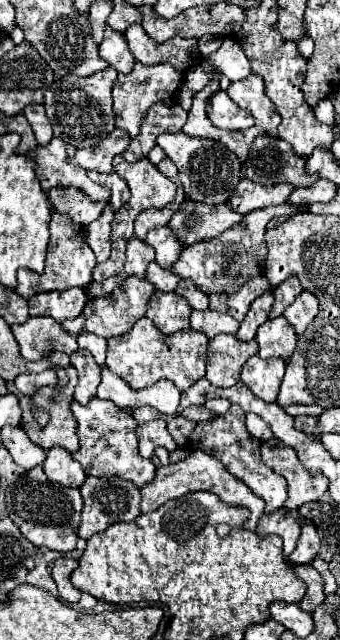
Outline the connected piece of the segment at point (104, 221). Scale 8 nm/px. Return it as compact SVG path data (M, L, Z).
M107 205L103 209L103 213L91 223L87 225L87 243L93 249L97 263L107 261L109 251L111 251L111 243L109 243L109 233L111 233L111 221L113 221L113 209Z

